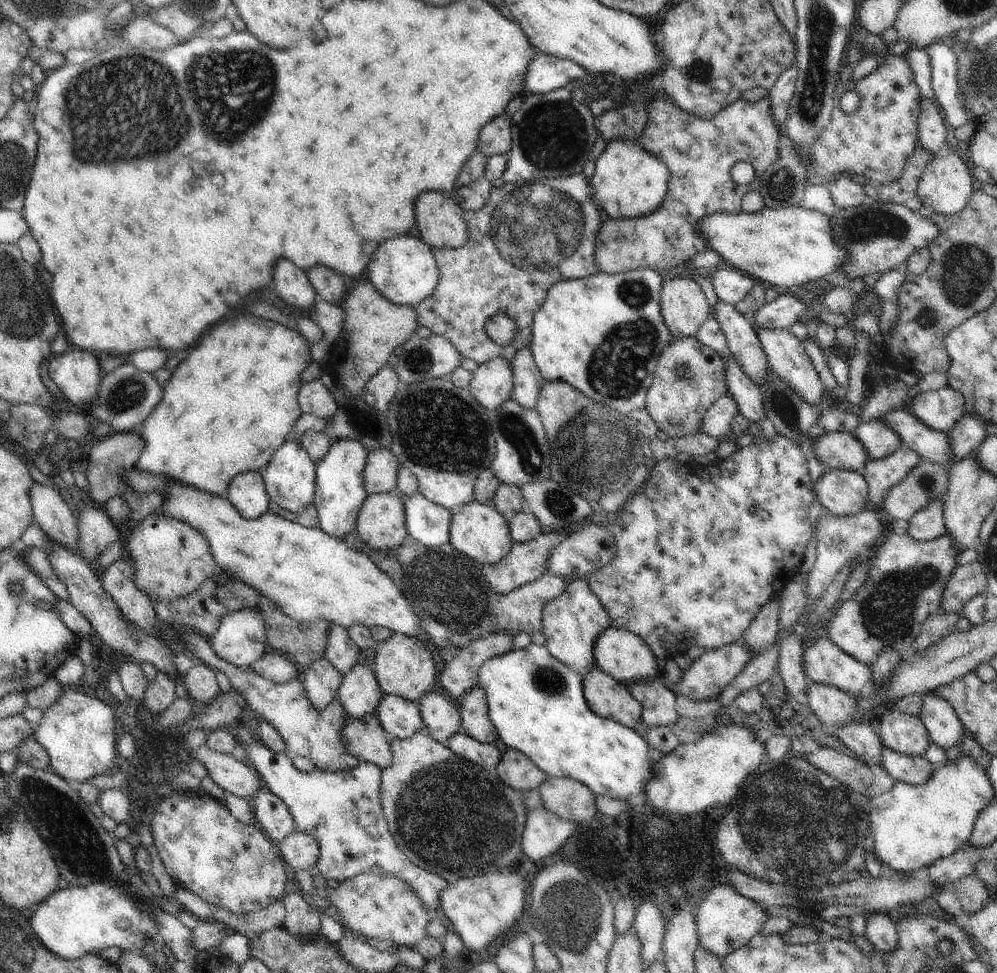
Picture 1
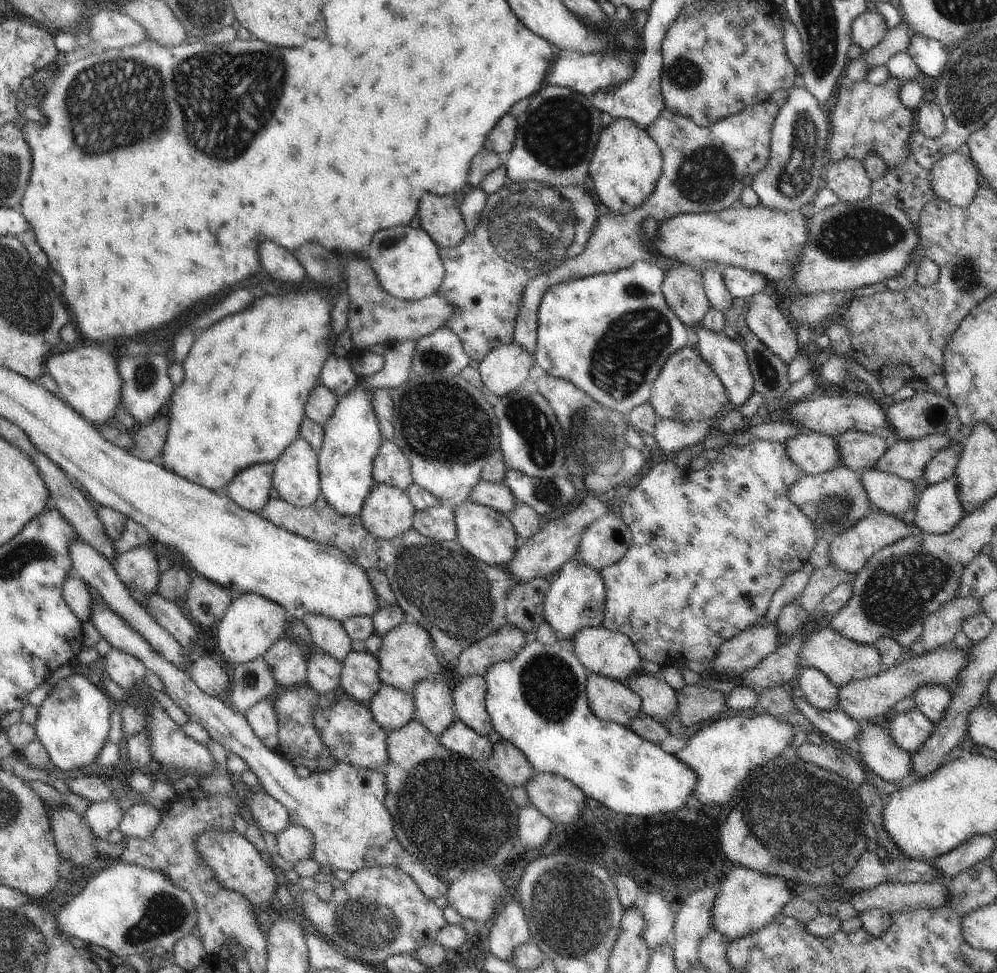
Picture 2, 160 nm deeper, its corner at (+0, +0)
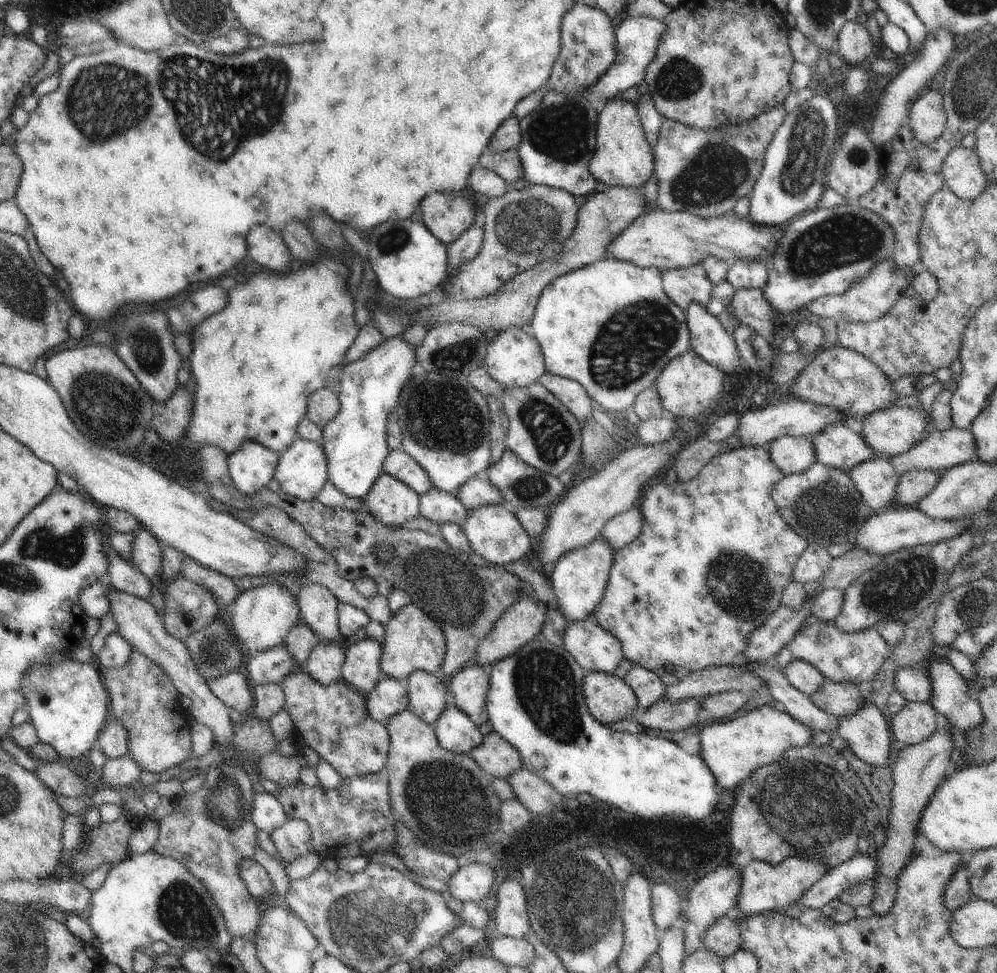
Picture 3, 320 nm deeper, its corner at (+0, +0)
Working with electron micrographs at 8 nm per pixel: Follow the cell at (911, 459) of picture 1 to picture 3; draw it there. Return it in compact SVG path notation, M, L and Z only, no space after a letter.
M970 429L934 431L909 452L889 459L900 476L913 469L946 472L958 464L976 461L978 452Z

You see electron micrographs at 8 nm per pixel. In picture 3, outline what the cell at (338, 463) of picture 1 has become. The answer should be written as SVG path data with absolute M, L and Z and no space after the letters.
M402 335L384 339L378 348L374 348L365 357L356 362L347 363L340 377L341 386L338 395L341 404L340 411L334 420L330 420L324 426L322 448L326 454L326 462L328 462L328 481L350 498L358 498L363 501L374 482L380 477L382 464L389 452L386 438L388 416L398 406L402 388L412 380L412 376L419 373L416 346L402 342L402 340L404 340Z

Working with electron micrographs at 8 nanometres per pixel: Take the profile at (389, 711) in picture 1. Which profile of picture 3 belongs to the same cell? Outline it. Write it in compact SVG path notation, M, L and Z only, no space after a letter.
M387 676L366 694L366 703L369 716L381 723L386 723L410 706L405 683Z

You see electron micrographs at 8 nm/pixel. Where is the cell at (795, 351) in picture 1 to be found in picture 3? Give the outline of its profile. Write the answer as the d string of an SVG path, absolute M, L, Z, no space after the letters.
M762 289L737 290L730 305L732 306L730 311L741 324L756 330L769 343L774 340L775 325L772 320L776 316L770 302L766 302Z

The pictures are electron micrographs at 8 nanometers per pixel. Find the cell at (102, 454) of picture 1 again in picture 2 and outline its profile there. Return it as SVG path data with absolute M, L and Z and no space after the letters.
M162 411L148 425L139 426L133 430L134 447L128 452L145 461L152 461L158 457L158 454L162 452L164 442L166 442L168 418L165 411Z

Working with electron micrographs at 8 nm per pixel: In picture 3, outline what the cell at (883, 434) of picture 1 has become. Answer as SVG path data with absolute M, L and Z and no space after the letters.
M845 423L828 424L822 432L810 437L816 461L823 466L840 468L846 473L875 455L874 448L868 446L866 440L850 430Z

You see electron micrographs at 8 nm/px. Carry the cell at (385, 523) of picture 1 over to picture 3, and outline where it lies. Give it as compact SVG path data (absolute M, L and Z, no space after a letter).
M383 472L362 502L363 510L386 527L398 528L419 516L420 495Z

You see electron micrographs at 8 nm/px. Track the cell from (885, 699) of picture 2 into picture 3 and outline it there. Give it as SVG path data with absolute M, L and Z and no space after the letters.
M828 681L820 691L812 694L809 700L812 700L823 712L842 717L856 714L869 698L865 698L853 683Z

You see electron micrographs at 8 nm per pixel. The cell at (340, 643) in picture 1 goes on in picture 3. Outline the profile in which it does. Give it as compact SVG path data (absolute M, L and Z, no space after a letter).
M313 583L299 588L295 595L300 608L300 622L310 626L321 642L342 641L344 637L338 629L339 601L330 590Z

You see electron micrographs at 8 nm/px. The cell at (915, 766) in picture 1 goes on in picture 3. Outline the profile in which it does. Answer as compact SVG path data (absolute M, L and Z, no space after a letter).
M870 698L864 702L864 706L856 714L840 717L837 735L846 741L847 746L863 762L872 764L872 766L880 766L880 768L889 764L890 743L894 737L885 717L879 712L879 709Z

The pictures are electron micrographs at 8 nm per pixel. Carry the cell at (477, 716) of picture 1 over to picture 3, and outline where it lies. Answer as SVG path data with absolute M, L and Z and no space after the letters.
M473 661L446 682L449 698L460 712L478 728L488 722L485 701L490 689L489 674L482 665Z

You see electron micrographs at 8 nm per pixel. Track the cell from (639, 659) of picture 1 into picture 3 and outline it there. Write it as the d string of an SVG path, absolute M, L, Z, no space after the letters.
M585 619L567 623L562 646L588 673L614 673L624 659L621 643Z

